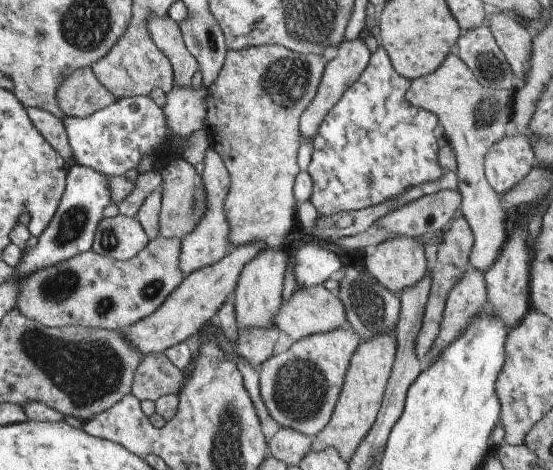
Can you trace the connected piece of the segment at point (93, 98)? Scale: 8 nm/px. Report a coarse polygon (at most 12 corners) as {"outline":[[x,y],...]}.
{"outline":[[89,68],[73,70],[55,97],[85,117],[116,100]]}

